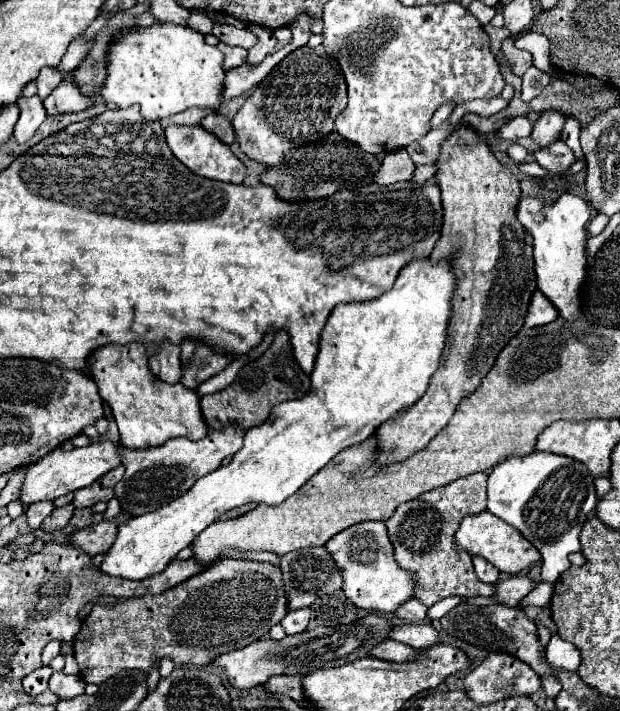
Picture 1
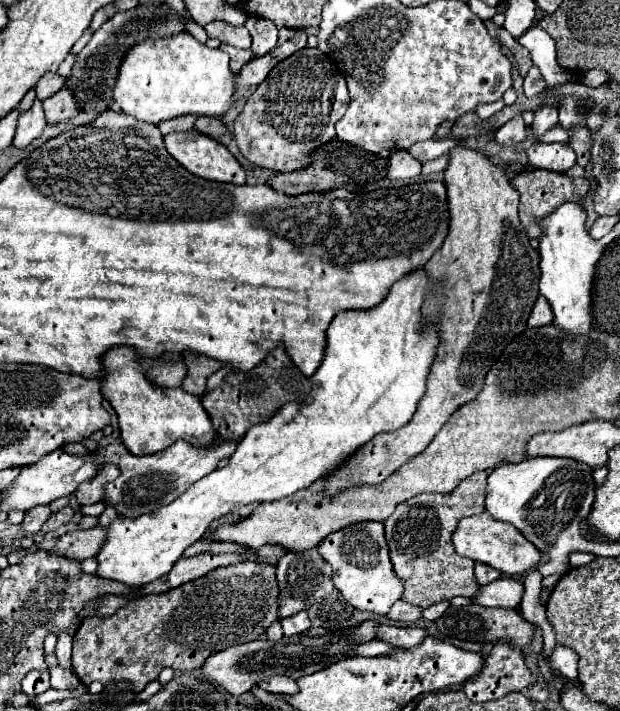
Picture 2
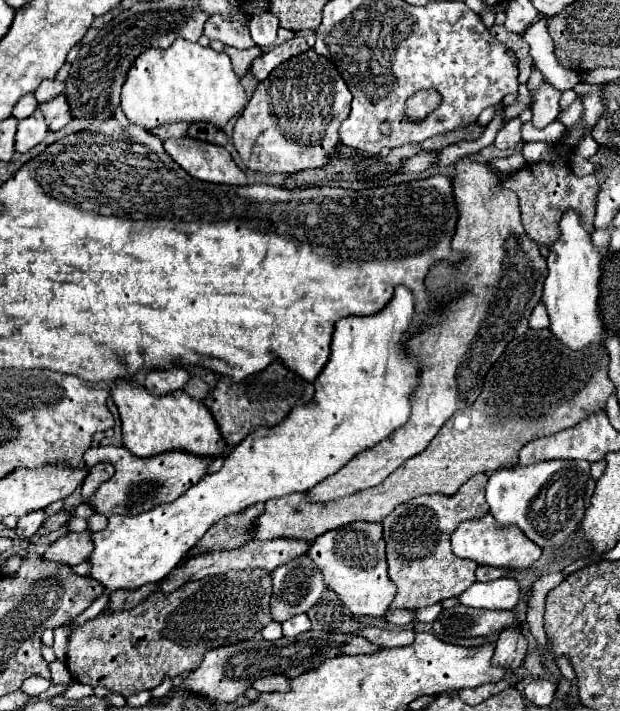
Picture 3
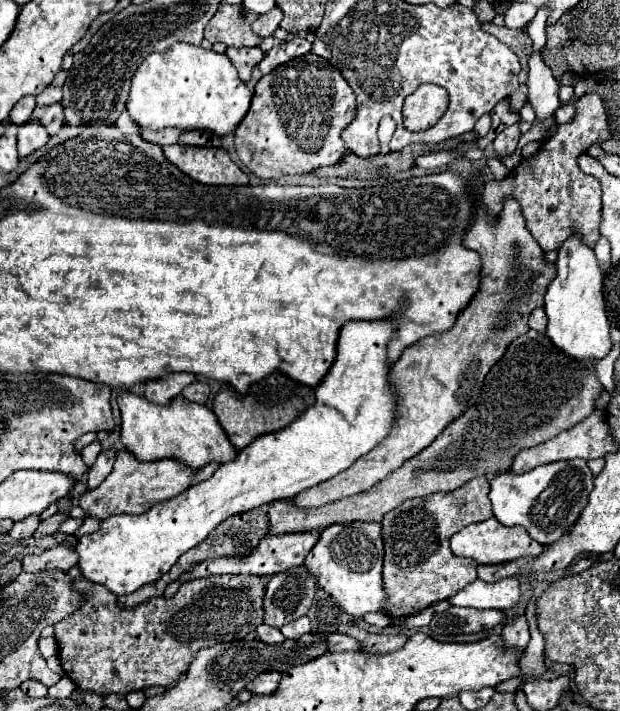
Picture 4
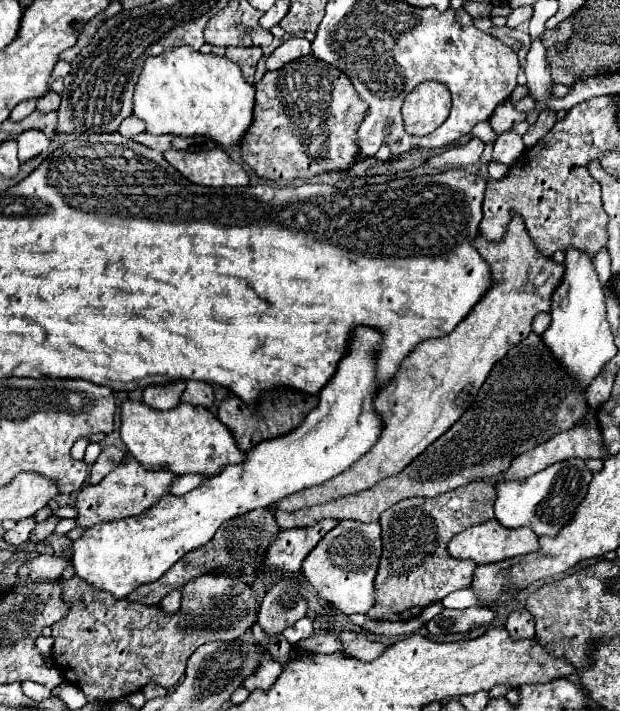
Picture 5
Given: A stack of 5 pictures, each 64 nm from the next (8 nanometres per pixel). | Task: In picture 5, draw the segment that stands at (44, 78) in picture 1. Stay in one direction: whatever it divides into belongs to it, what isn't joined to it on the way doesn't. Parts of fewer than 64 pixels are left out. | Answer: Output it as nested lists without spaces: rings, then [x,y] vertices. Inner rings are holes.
[[[48,92],[46,96],[42,96],[38,100],[40,112],[54,112],[54,110],[58,110],[58,106],[60,106],[60,94],[56,94],[56,92]]]

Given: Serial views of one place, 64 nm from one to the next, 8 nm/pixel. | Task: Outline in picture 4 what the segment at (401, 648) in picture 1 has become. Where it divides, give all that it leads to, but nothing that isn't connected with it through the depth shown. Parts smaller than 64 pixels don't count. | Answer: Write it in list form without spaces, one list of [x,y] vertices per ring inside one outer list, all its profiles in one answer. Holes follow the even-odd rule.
[[[326,634],[322,640],[330,652],[358,652],[358,642],[346,634]]]

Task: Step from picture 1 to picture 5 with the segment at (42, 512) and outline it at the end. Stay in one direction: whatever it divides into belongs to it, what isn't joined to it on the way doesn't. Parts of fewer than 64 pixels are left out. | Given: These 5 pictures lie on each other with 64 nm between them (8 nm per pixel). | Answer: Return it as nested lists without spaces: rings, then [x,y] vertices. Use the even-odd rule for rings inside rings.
[[[30,518],[30,520],[20,520],[12,530],[6,530],[4,532],[4,540],[12,546],[18,546],[18,544],[24,544],[28,540],[28,534],[30,530],[36,526],[36,520]]]

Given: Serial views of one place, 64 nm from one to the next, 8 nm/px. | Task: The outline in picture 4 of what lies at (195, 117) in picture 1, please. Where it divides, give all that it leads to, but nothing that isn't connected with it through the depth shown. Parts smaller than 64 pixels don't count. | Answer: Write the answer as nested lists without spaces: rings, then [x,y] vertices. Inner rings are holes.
[[[164,128],[164,130],[160,130],[160,132],[146,132],[146,130],[142,130],[140,136],[142,136],[146,142],[158,144],[158,146],[168,146],[168,144],[176,144],[176,142],[178,142],[180,130],[176,130],[176,128]]]

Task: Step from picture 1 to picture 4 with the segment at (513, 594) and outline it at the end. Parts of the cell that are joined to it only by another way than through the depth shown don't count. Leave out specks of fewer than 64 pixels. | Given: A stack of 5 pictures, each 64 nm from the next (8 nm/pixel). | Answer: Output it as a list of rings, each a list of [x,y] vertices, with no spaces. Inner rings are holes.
[[[506,578],[494,584],[482,584],[480,580],[468,584],[468,588],[462,588],[462,592],[456,592],[456,596],[450,596],[450,606],[470,606],[470,608],[512,608],[521,595],[520,582],[517,578]]]

